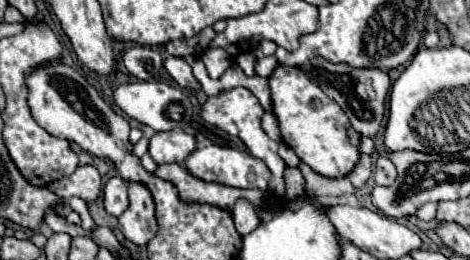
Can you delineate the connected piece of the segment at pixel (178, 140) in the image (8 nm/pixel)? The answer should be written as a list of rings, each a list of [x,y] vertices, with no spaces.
[[[182,130],[156,132],[148,144],[148,152],[156,164],[170,164],[170,162],[180,164],[194,148],[196,148],[194,136]]]

